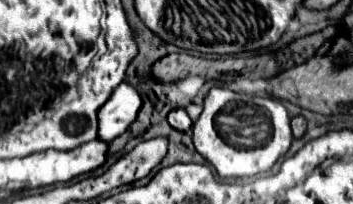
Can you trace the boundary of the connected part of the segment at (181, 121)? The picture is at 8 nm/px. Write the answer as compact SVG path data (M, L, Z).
M177 108L173 112L169 112L169 124L181 132L189 132L193 126L193 120L189 118L189 114L183 108Z

